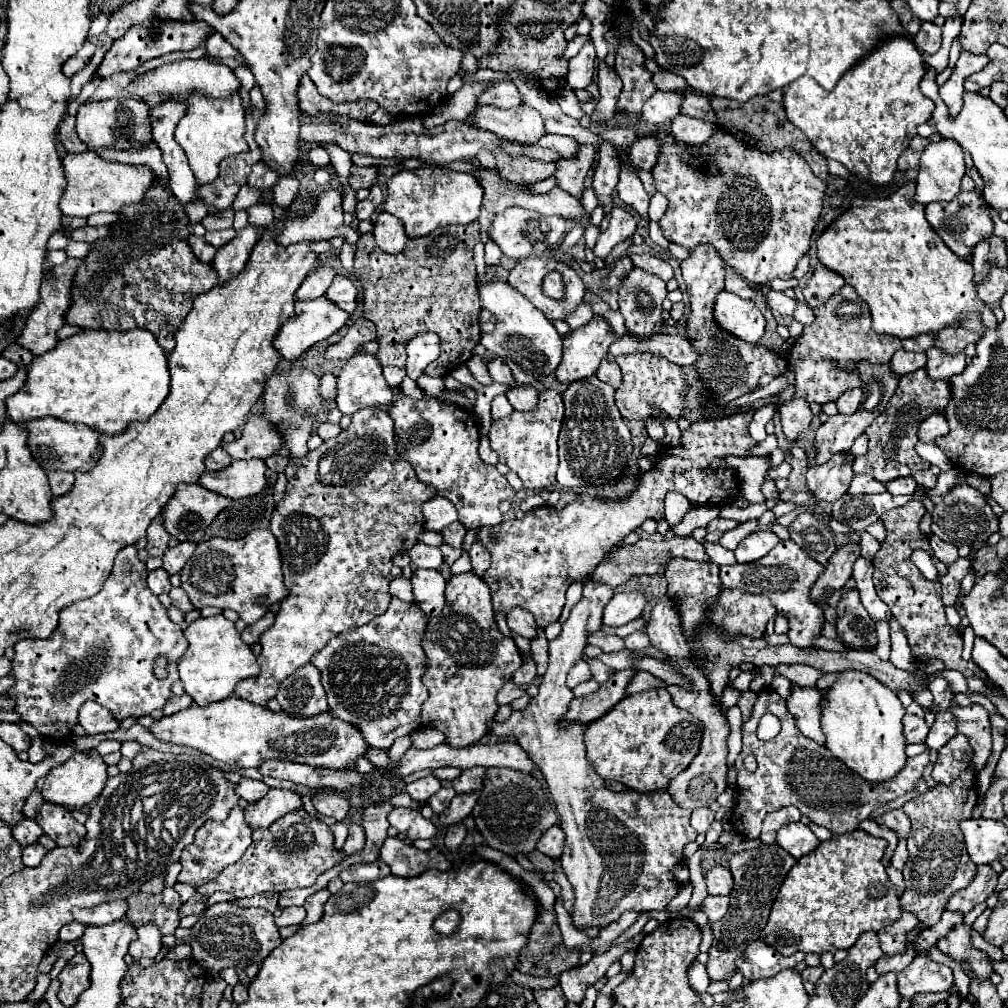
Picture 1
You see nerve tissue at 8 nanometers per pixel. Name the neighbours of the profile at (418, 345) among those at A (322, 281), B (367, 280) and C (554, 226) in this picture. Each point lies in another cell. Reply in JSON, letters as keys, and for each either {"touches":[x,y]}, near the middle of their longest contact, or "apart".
{"A":"apart","B":{"touches":[419,335]},"C":"apart"}

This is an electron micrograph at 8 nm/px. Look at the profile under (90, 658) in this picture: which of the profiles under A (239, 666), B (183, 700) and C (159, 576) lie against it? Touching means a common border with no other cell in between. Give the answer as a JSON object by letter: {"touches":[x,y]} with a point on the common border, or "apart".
{"A":{"touches":[182,653]},"B":{"touches":[166,701]},"C":{"touches":[148,586]}}

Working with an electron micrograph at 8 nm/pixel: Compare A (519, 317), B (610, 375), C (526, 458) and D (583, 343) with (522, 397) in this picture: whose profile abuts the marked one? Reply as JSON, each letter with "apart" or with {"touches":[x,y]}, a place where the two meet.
{"A":{"touches":[522,383]},"B":"apart","C":{"touches":[530,409]},"D":"apart"}

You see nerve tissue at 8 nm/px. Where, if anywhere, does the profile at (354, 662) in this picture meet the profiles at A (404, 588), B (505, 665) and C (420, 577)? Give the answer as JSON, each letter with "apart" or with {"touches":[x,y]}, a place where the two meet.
{"A":{"touches":[402,600]},"B":{"touches":[422,673]},"C":{"touches":[421,610]}}

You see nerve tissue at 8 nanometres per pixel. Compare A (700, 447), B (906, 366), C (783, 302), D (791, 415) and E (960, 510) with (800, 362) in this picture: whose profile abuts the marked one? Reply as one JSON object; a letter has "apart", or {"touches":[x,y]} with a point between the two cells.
{"A":"apart","B":{"touches":[894,353]},"C":"apart","D":{"touches":[803,397]},"E":"apart"}

